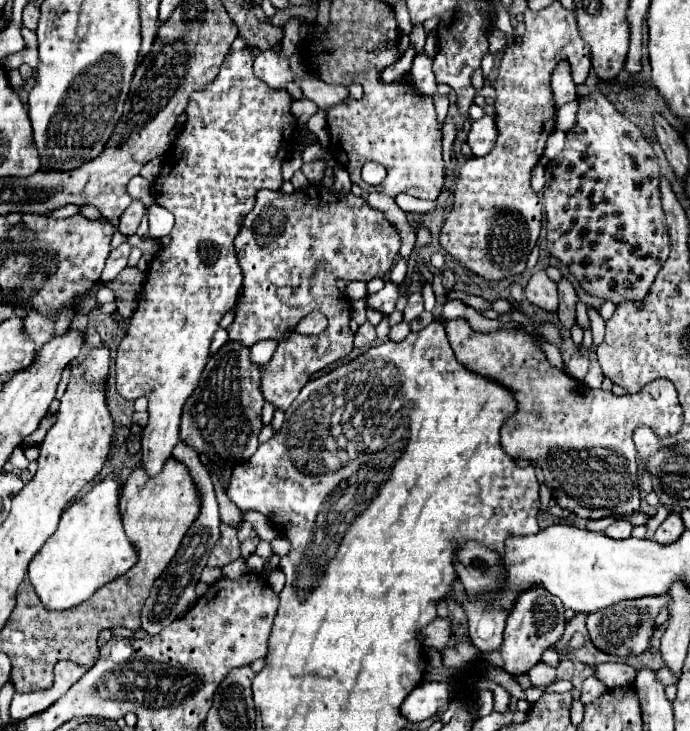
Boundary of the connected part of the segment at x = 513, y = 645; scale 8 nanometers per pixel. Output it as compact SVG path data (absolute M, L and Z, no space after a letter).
M528 588L528 592L522 592L516 606L508 614L506 630L504 630L504 644L500 652L488 654L488 662L492 666L502 666L510 674L524 674L534 664L538 664L542 652L552 646L564 632L566 620L564 620L564 606L560 604L558 596L552 596L550 592L544 592L544 588Z

